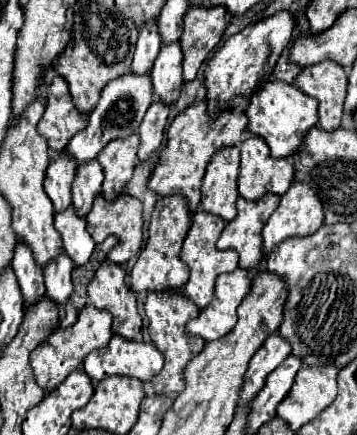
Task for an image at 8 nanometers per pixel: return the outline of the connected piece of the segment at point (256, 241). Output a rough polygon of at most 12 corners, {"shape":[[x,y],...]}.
{"shape":[[238,197],[218,249],[236,249],[238,265],[254,269],[264,259],[262,227],[280,197]]}

